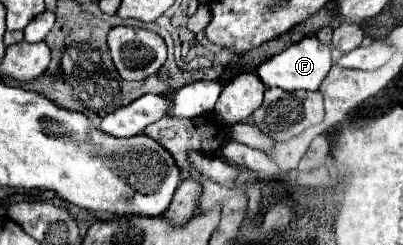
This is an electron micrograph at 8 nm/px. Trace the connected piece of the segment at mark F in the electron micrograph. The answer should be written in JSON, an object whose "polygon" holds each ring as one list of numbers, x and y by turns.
{"polygon":[[305,36,297,44,291,44,283,52,279,52,279,54,271,56,269,60,265,60,263,64,259,64,257,74,267,88,277,86,277,88,291,92,291,90,319,90,319,84,323,82,323,78,327,76,329,70,331,70,329,46,321,44,317,40,317,36]]}

